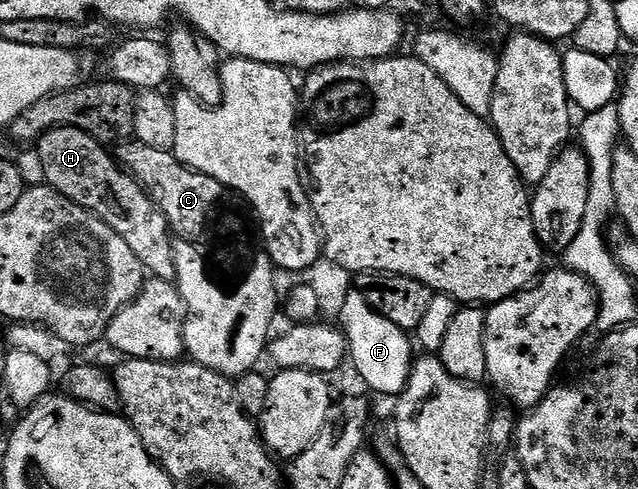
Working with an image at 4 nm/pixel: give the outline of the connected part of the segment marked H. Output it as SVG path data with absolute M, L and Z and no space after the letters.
M55 127L37 140L41 161L45 161L45 183L77 205L101 217L137 253L144 268L154 278L174 280L175 262L171 257L173 232L163 211L143 190L143 186L117 162L104 144L76 127Z

